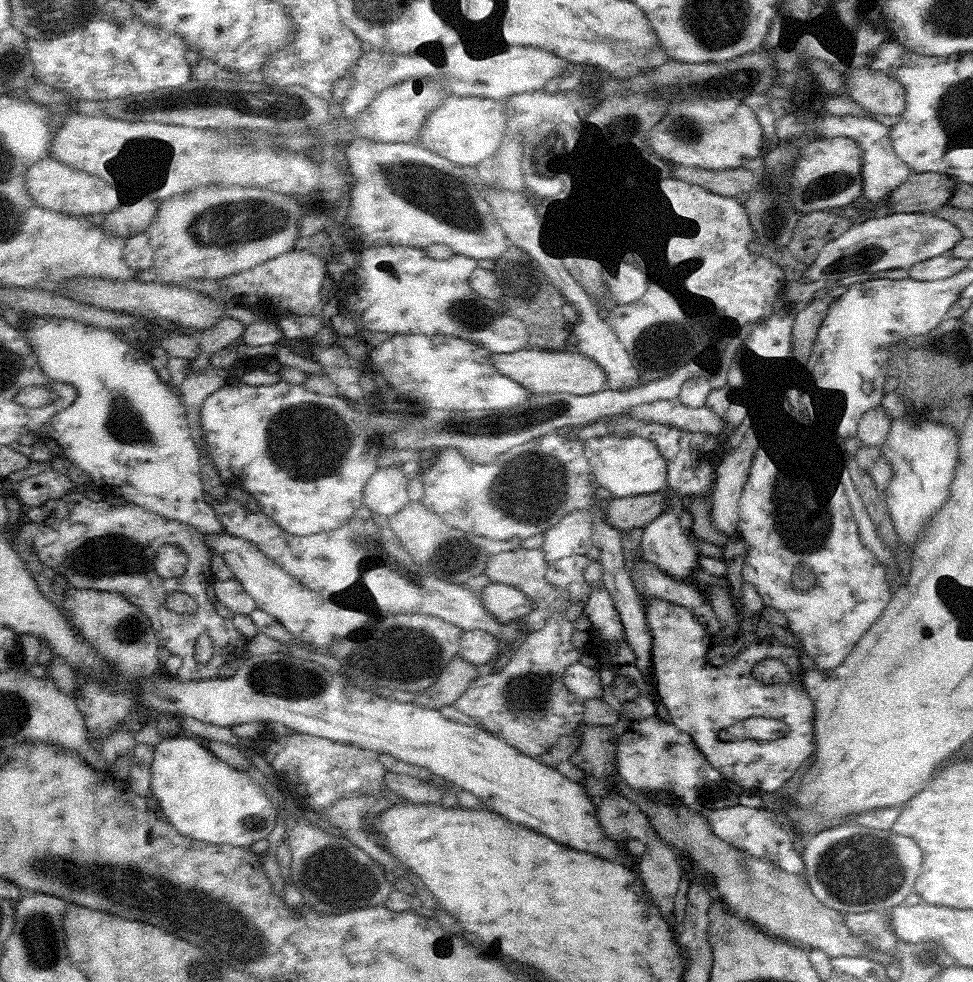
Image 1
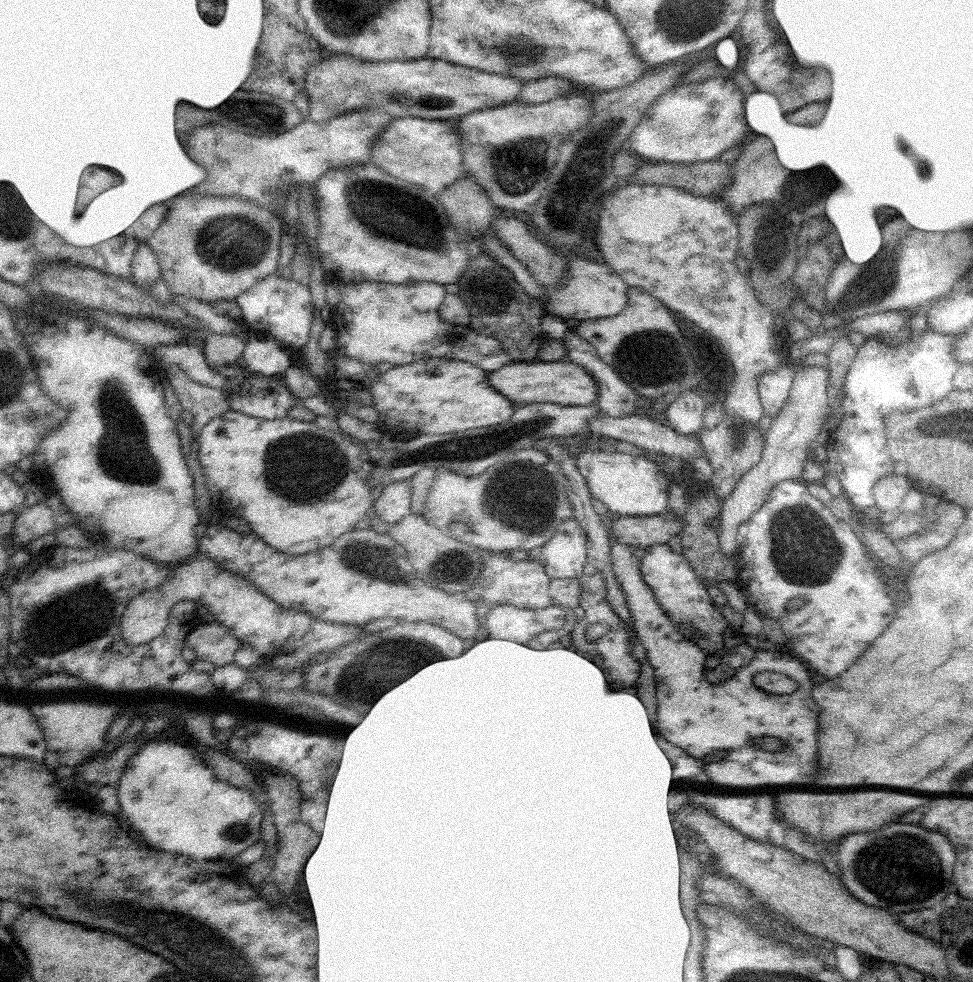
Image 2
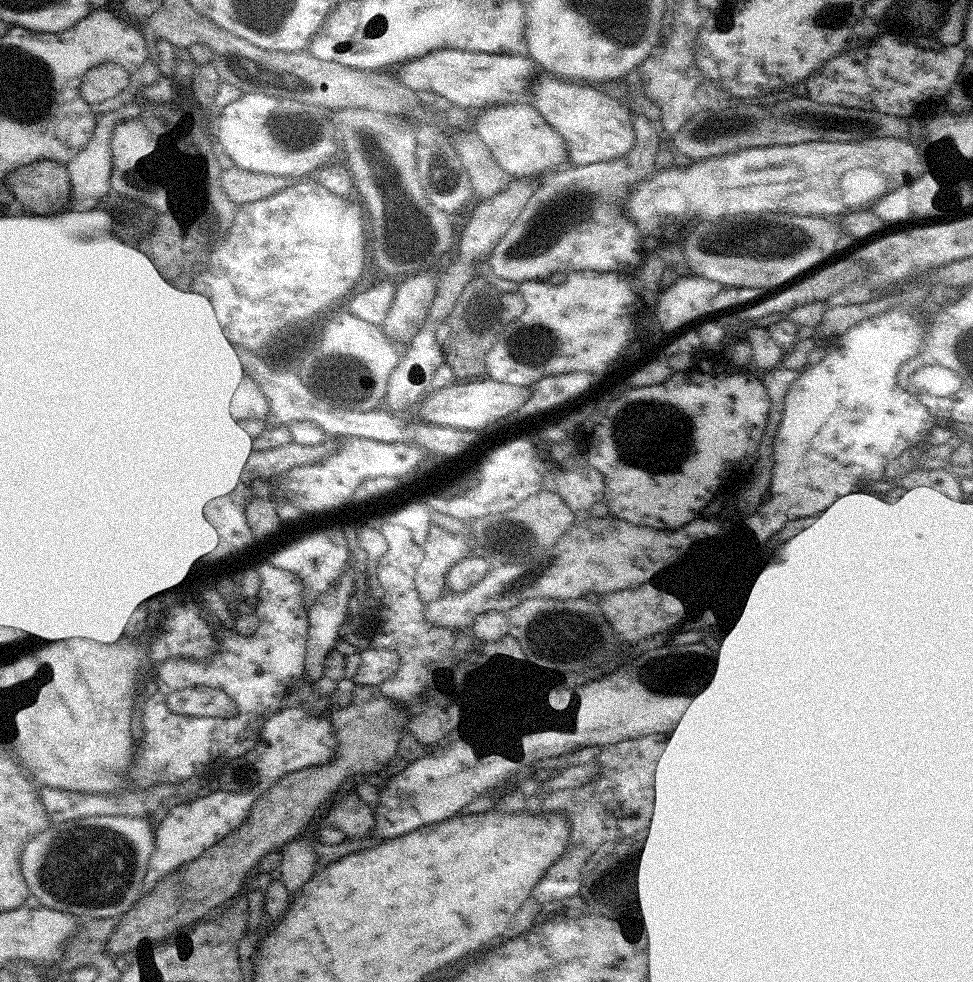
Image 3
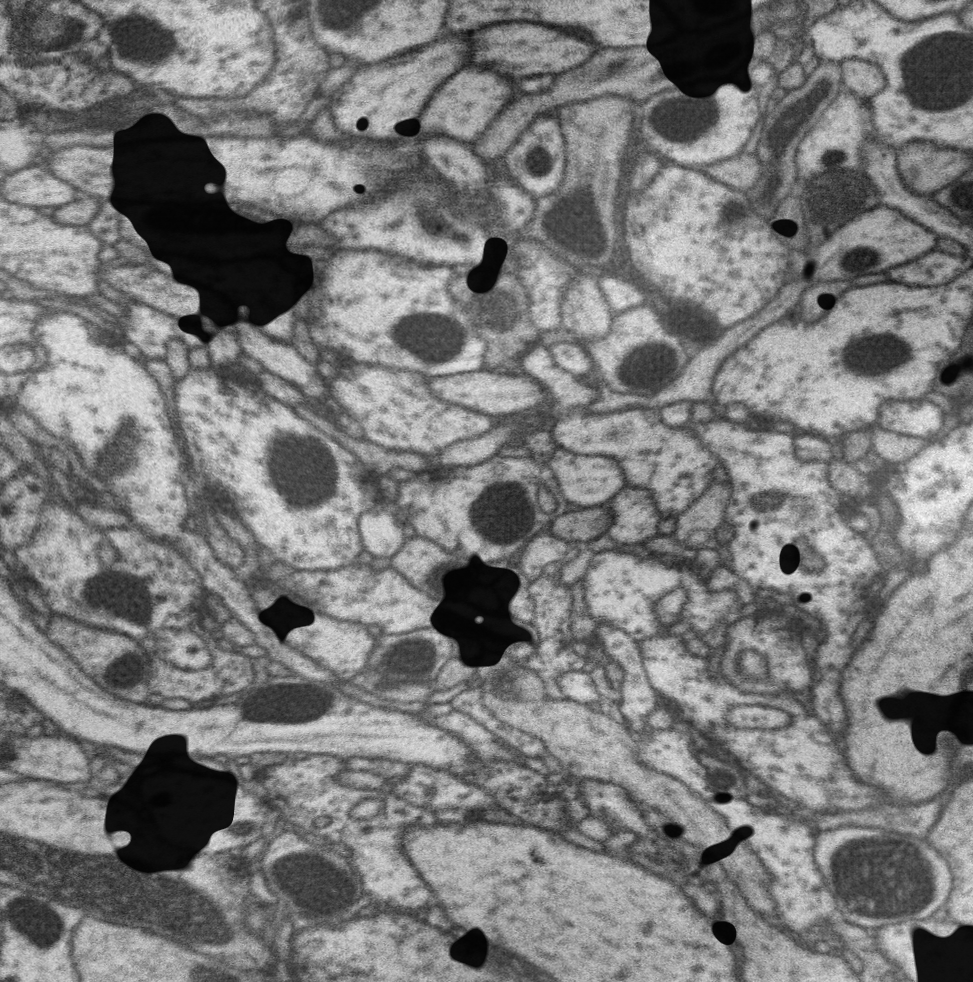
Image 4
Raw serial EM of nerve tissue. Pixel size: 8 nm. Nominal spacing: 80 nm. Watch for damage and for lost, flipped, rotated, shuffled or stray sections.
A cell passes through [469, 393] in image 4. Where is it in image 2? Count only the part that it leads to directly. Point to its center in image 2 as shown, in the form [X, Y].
[567, 383]

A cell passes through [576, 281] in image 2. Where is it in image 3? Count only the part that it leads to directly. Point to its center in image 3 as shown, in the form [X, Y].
[371, 307]

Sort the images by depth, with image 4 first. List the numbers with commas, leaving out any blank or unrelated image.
4, 3, 1, 2

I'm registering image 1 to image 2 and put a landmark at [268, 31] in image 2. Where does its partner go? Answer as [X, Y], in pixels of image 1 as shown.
[295, 21]

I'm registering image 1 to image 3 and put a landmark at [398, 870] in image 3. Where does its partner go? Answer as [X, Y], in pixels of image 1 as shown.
[567, 876]

